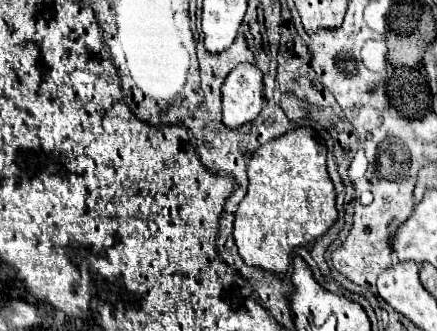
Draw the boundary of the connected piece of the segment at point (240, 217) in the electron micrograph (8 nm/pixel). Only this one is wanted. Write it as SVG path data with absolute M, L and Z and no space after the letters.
M310 126L294 128L252 152L248 192L234 214L234 240L248 266L284 274L290 252L322 236L336 218L336 194L326 170L326 146L318 142Z

